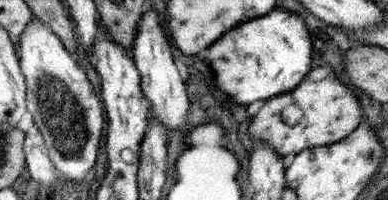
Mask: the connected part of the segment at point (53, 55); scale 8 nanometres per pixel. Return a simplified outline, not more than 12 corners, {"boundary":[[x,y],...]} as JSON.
{"boundary":[[51,26],[21,35],[27,110],[70,181],[98,159],[106,117]]}

